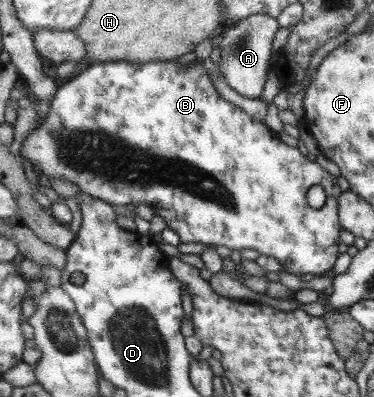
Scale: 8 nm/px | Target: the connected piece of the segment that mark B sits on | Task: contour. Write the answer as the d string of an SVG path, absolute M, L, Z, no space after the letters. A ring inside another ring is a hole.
M175 60L146 63L95 62L95 64L84 68L73 80L59 87L54 92L52 99L45 120L30 131L21 142L20 156L27 158L39 175L43 174L49 180L51 178L65 179L65 181L77 185L82 194L90 194L93 198L117 207L145 202L152 207L155 215L163 218L168 228L175 230L180 235L180 242L185 242L185 244L187 242L199 242L205 246L226 246L232 251L252 248L260 254L274 256L283 266L283 270L289 274L295 274L295 276L331 274L337 256L340 254L338 249L339 232L343 229L338 217L338 200L342 191L337 184L337 178L331 176L325 168L321 168L322 161L314 162L305 158L297 150L297 147L283 144L275 132L271 132L258 120L251 120L252 116L247 115L241 107L237 107L229 100L224 99L214 84L211 83L210 75L200 61L187 65L178 64ZM315 185L322 186L326 193L325 204L319 209L310 207L305 200L305 194Z

